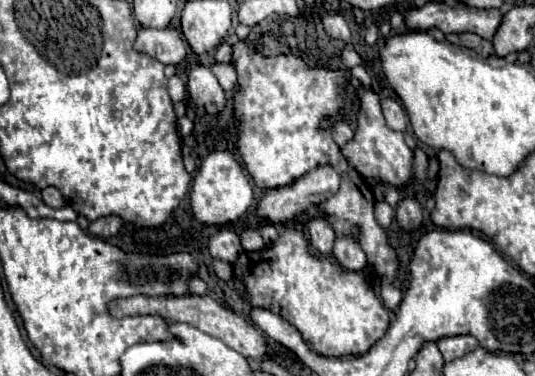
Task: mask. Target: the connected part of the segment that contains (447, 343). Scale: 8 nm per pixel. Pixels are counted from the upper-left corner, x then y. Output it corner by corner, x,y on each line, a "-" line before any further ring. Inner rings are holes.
447,336
447,338
441,338
437,342
437,346
445,360
453,360
453,358
459,358
465,352
477,348
479,342
473,336

